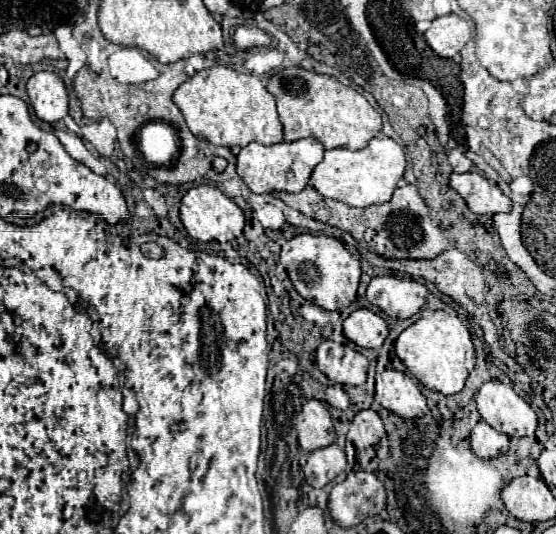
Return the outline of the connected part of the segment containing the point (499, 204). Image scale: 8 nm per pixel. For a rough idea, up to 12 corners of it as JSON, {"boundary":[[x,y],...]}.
{"boundary":[[476,171],[452,173],[450,187],[472,213],[512,209],[500,187]]}

